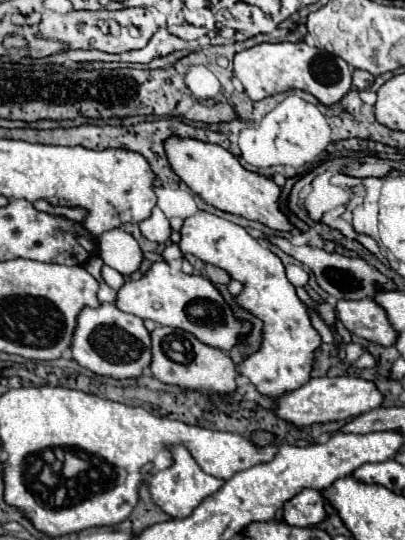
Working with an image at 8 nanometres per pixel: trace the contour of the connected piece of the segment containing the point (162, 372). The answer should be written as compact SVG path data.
M158 325L152 333L152 363L150 371L156 379L170 383L170 385L180 385L186 389L198 389L198 391L216 391L216 393L230 393L236 387L236 367L232 359L222 353L220 349L208 347L200 343L194 335L174 329L174 327L164 327Z

